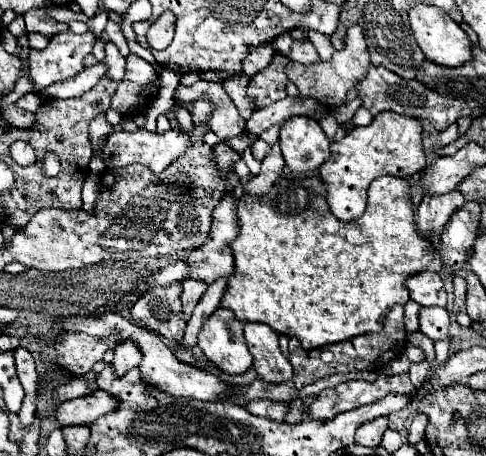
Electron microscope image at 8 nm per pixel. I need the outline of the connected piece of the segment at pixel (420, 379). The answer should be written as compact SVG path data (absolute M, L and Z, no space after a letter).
M413 362L409 366L409 378L413 382L413 386L423 386L429 378L429 372L431 372L431 364L429 362Z

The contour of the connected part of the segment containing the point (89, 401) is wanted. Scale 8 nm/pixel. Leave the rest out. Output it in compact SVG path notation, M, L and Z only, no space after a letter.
M97 390L93 394L63 402L57 410L57 422L61 428L75 426L75 424L89 426L95 418L109 414L115 406L117 406L117 402L115 402L115 398L111 398L111 394Z

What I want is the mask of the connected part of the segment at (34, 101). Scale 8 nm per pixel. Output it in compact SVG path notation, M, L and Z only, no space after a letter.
M25 94L23 98L17 100L17 106L23 108L23 110L29 110L29 112L35 112L39 106L41 106L41 96L39 94Z

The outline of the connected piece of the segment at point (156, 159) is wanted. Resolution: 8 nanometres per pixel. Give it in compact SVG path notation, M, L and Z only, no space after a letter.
M119 130L109 136L107 146L103 150L103 162L109 170L139 162L145 164L149 170L163 172L179 154L183 154L183 150L187 150L187 134L179 134L177 130L169 130L165 134L151 134L147 130L137 130L137 132Z

